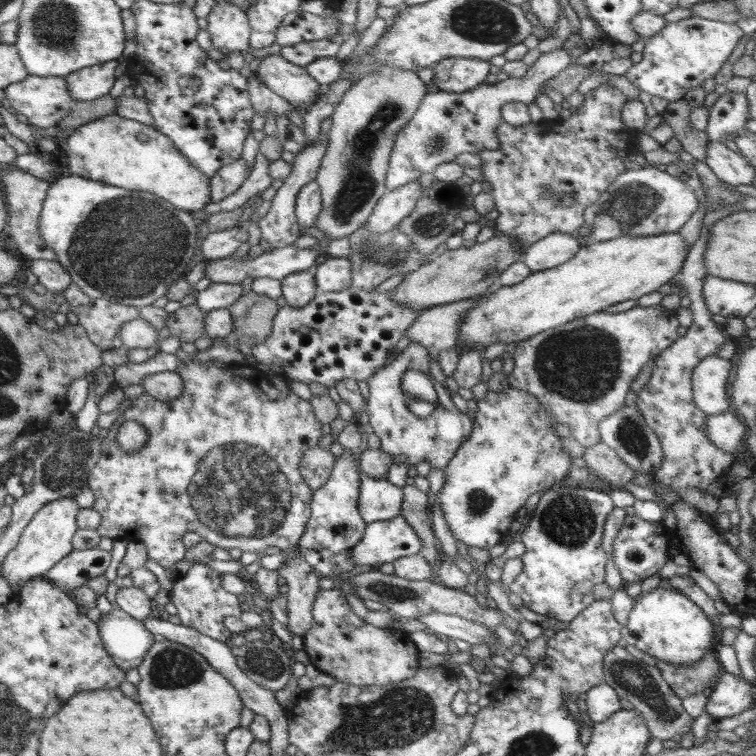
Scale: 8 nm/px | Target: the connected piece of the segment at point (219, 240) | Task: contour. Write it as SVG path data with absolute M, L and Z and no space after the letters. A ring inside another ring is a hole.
M232 227L216 232L209 232L201 243L200 257L204 260L227 258L243 243L248 242L245 228Z

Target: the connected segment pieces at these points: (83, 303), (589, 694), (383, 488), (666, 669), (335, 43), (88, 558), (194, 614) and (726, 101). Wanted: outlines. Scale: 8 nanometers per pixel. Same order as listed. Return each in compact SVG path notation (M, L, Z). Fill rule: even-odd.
M73 282L64 290L69 308L78 317L78 324L100 351L112 349L112 340L118 336L124 322L141 316L136 307L104 298L90 298Z
M600 683L598 686L593 686L590 690L587 690L584 698L588 707L587 715L594 723L604 722L614 712L622 709L621 698L606 683Z
M360 473L360 495L358 509L367 522L392 520L401 511L404 502L401 485L382 478L368 478Z
M710 649L706 650L702 660L694 662L692 666L674 666L662 660L657 660L655 666L660 670L664 682L681 699L690 694L707 692L722 670L715 651Z
M334 35L334 37L322 40L284 46L279 54L284 60L288 60L288 62L292 62L296 66L305 67L318 58L335 57L345 38L343 35Z
M100 547L74 550L60 559L42 577L46 577L50 583L54 583L58 589L66 594L86 585L86 579L104 575L110 564L111 552Z
M194 563L188 572L175 577L169 597L172 604L176 606L178 618L184 626L192 627L201 634L213 640L230 645L232 633L224 626L226 617L240 617L240 600L237 595L232 594L221 585L222 575L218 571L210 568L206 563Z
M726 91L709 111L706 136L709 142L724 142L732 132L746 134L746 117L750 114L746 92Z

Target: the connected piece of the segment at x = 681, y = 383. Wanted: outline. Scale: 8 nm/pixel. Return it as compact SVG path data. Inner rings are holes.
M702 226L701 234L684 257L681 274L677 284L680 285L690 299L693 322L686 334L679 336L666 350L655 358L654 373L650 381L637 393L637 409L642 413L646 425L656 434L664 453L662 466L653 473L653 480L660 481L675 493L680 488L694 488L707 493L710 481L727 478L728 466L740 459L733 453L724 452L709 442L705 434L706 414L693 404L691 392L691 373L705 356L715 355L721 350L724 341L729 337L723 328L712 321L711 313L702 298L703 280L708 276L704 266L704 249L708 243L710 227Z

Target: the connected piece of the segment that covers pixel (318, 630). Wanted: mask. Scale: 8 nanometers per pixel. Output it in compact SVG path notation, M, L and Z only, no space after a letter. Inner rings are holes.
M339 588L318 589L312 603L314 621L303 635L304 650L314 668L337 681L370 686L390 684L412 678L419 669L419 650L407 633L393 627L378 628L352 612Z

